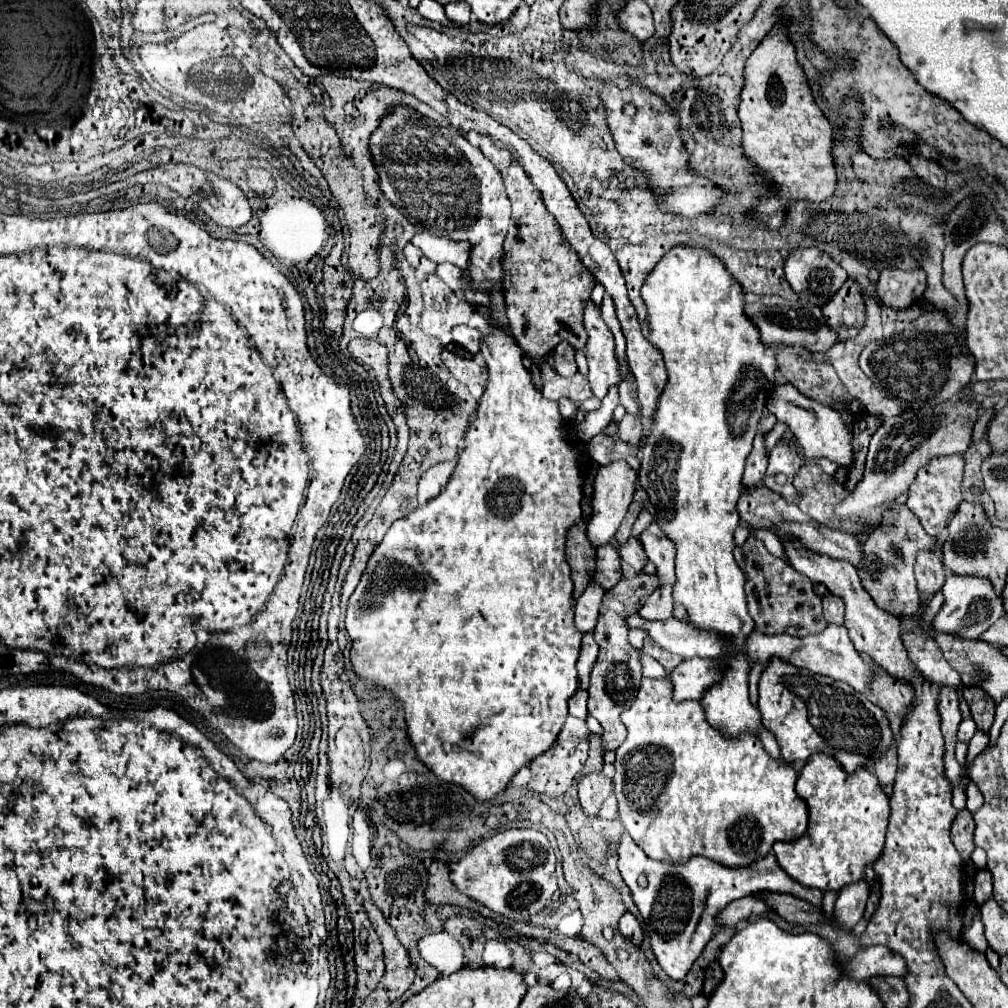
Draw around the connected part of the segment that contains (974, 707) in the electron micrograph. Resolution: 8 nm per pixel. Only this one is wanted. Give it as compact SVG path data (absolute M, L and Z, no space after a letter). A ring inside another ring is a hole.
M962 687L962 695L970 705L972 719L976 721L978 729L988 731L994 721L994 709L996 709L994 699L986 695L986 691L982 691L980 687Z

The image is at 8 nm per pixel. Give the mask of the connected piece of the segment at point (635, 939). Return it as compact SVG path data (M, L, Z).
M624 913L618 927L620 927L620 933L626 935L626 939L630 939L632 943L642 943L642 939L640 939L640 923L632 913Z

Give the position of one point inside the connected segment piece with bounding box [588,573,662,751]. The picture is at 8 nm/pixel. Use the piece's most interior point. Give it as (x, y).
(616, 674)

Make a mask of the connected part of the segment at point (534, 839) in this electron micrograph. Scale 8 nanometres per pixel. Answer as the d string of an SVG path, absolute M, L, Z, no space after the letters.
M508 829L474 845L450 871L458 891L510 921L528 921L542 911L558 889L556 855L548 837L534 829Z

